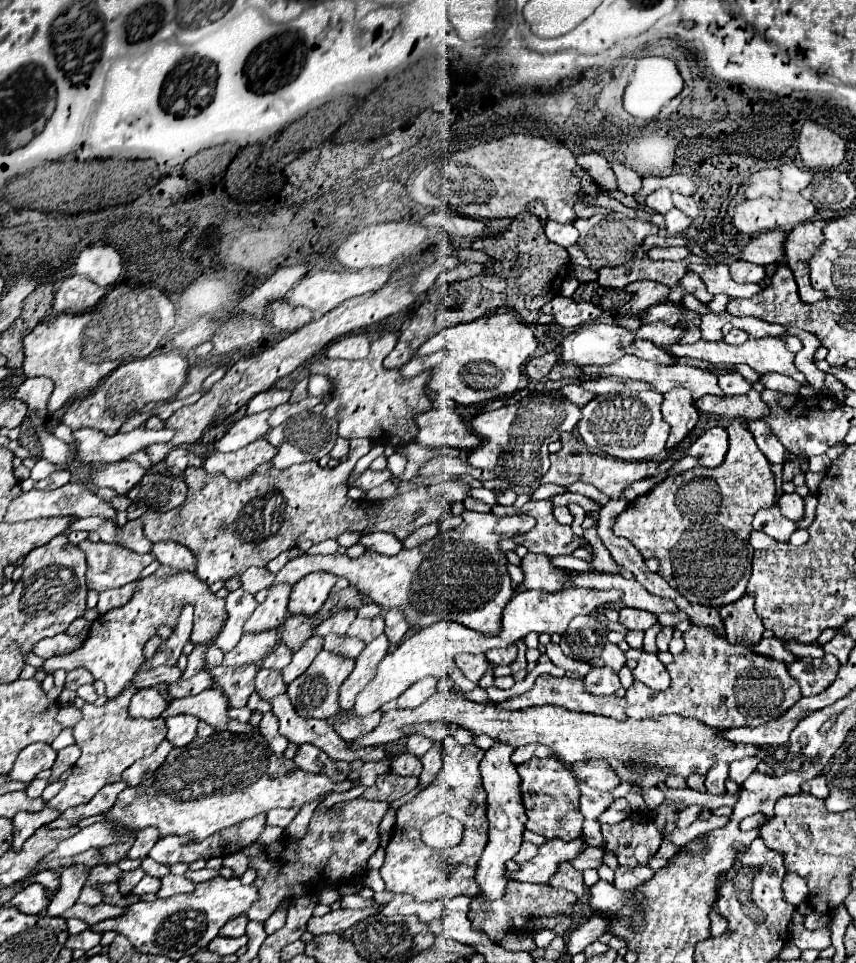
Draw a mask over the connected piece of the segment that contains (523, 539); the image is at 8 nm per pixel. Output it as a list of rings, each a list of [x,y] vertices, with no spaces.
[[[530,501],[520,509],[536,519],[536,527],[524,535],[516,535],[516,543],[524,545],[532,553],[544,555],[568,555],[578,547],[588,547],[592,557],[592,547],[584,537],[576,537],[568,525],[560,525],[552,515],[552,503]]]

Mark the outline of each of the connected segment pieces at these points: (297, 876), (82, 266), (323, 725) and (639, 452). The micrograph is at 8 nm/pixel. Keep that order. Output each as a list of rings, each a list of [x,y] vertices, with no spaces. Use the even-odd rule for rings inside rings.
[[[354,799],[340,803],[344,809],[342,819],[334,817],[334,809],[324,811],[318,817],[312,817],[308,833],[302,839],[282,837],[272,845],[252,843],[242,849],[250,857],[250,867],[264,877],[264,885],[259,889],[260,899],[254,909],[250,909],[248,919],[266,923],[266,919],[276,911],[276,905],[284,899],[298,895],[316,895],[322,887],[336,887],[342,883],[360,881],[370,855],[378,849],[378,825],[388,811],[388,803]],[[336,833],[342,833],[340,839],[332,839]]]
[[[88,247],[74,265],[76,275],[84,275],[100,287],[116,285],[122,269],[122,259],[114,247]]]
[[[286,693],[274,697],[274,699],[270,701],[270,705],[272,705],[272,713],[274,713],[274,715],[278,717],[278,721],[280,721],[280,733],[282,733],[290,743],[296,743],[296,745],[312,743],[312,745],[316,745],[318,749],[322,749],[322,751],[324,751],[330,759],[334,759],[334,761],[354,761],[354,759],[362,759],[362,761],[384,761],[384,759],[388,757],[382,747],[362,747],[362,749],[358,749],[358,751],[352,751],[350,745],[334,731],[334,727],[332,727],[326,719],[316,719],[316,721],[312,721],[312,719],[298,717],[296,711],[294,711],[294,707],[290,705],[290,699],[288,699]]]
[[[630,391],[628,395],[598,395],[580,409],[582,411],[582,419],[578,421],[580,437],[592,451],[600,451],[602,455],[610,455],[624,461],[654,459],[664,451],[670,433],[670,425],[664,421],[660,405],[662,405],[662,395],[658,391]]]

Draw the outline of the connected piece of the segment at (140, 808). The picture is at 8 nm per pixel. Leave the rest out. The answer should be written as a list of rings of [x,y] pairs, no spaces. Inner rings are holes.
[[[220,731],[206,739],[194,739],[190,745],[172,749],[154,777],[148,777],[138,787],[124,789],[104,821],[84,827],[74,837],[64,839],[56,851],[48,853],[38,863],[36,871],[24,877],[24,883],[32,883],[40,871],[48,869],[52,859],[76,857],[88,849],[102,849],[130,841],[146,827],[156,827],[160,837],[178,835],[190,841],[202,841],[220,829],[268,813],[274,807],[300,807],[322,793],[340,793],[352,787],[354,783],[348,779],[334,783],[326,775],[304,773],[294,765],[294,761],[276,757],[260,733],[236,735]],[[118,829],[124,829],[126,833],[118,835]]]

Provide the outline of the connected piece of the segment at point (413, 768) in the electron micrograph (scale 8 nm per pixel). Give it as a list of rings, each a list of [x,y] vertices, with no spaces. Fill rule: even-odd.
[[[400,753],[400,755],[394,755],[392,757],[392,765],[390,769],[398,775],[420,775],[422,771],[422,761],[416,757],[416,755],[410,755],[410,753]]]

